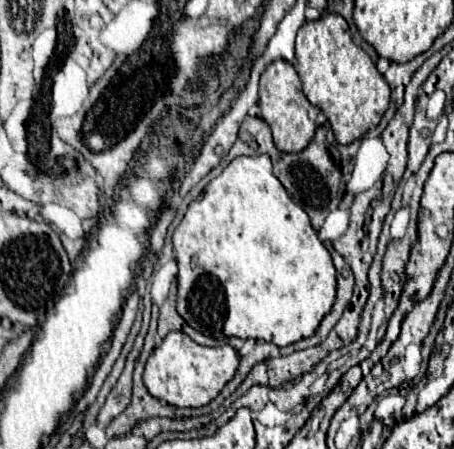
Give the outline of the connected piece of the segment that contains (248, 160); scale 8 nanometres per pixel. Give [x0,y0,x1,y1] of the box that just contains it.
[173,154,337,346]

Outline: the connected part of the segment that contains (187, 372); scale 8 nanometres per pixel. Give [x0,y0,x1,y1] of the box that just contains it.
[143,332,239,408]

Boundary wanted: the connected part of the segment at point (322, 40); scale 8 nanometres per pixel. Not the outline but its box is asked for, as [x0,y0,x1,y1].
[295,12,389,144]

